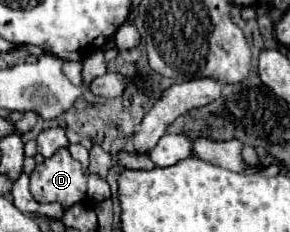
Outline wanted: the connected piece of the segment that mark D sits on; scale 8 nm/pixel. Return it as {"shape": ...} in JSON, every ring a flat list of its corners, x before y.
{"shape":[[59,149,51,159,45,159,41,165,33,169,31,177,31,193,39,203,53,203,59,201,65,209,83,201,87,195,87,171,81,167,79,161,71,157,67,149]]}

